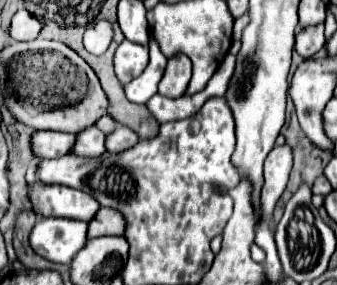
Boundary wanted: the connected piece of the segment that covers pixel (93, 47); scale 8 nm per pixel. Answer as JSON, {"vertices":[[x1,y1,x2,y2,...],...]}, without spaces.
{"vertices":[[106,20,90,24,84,32,84,48,94,56,102,56,112,42,113,33,112,25]]}

